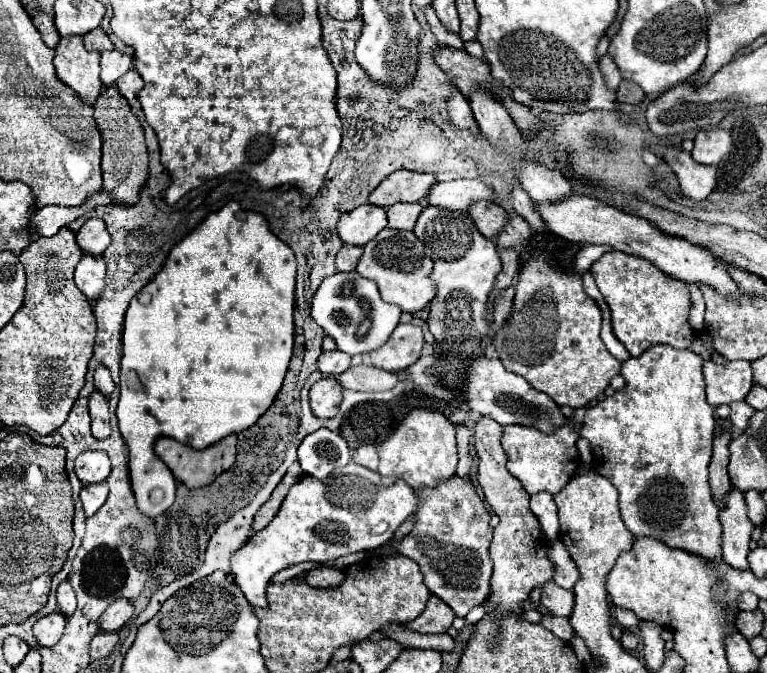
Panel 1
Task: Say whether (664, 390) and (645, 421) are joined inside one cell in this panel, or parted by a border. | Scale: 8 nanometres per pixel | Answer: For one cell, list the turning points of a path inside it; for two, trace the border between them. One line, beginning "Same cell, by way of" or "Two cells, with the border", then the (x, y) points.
Same cell, by way of (668, 411)

